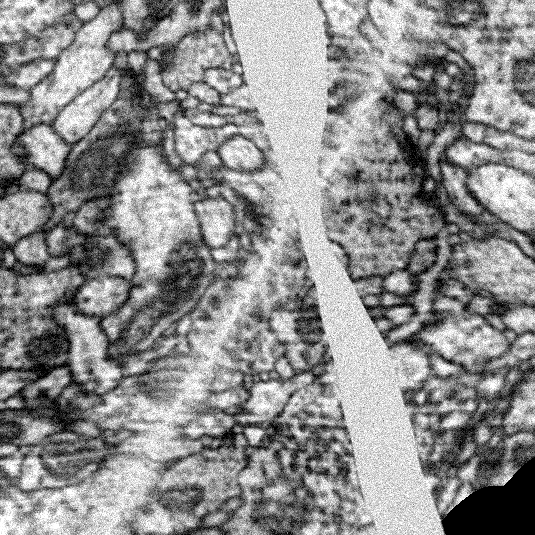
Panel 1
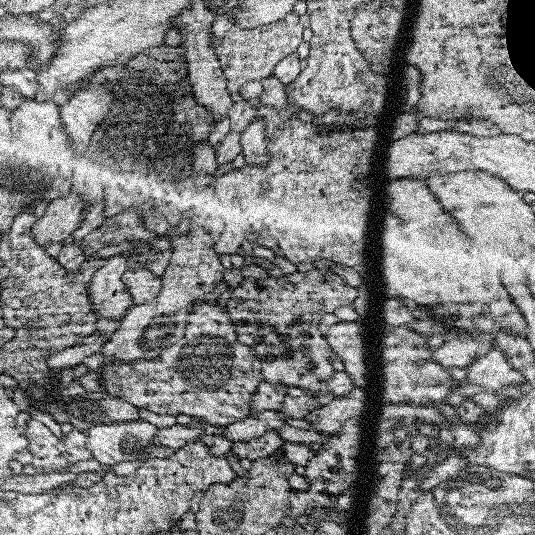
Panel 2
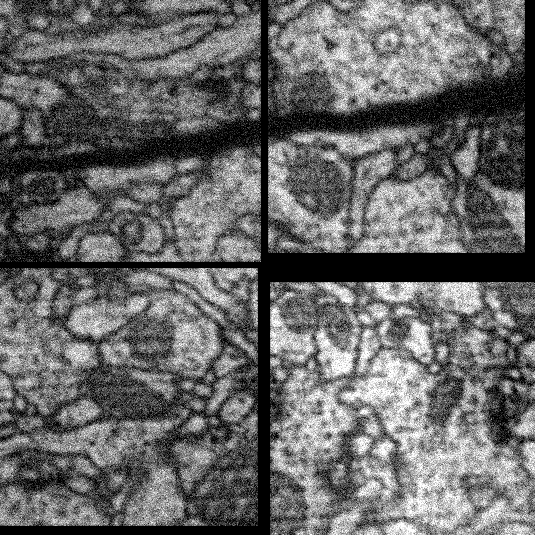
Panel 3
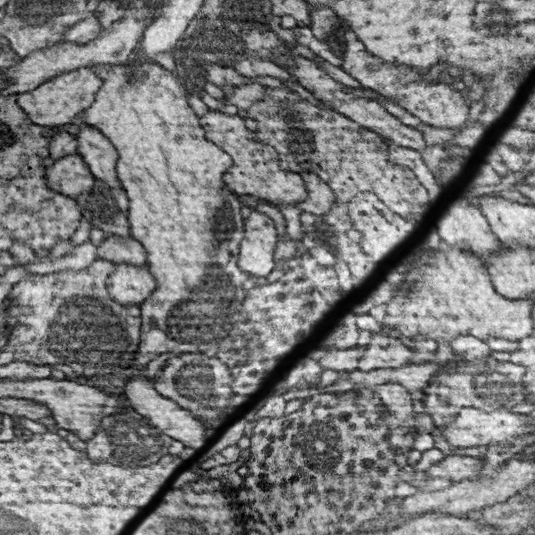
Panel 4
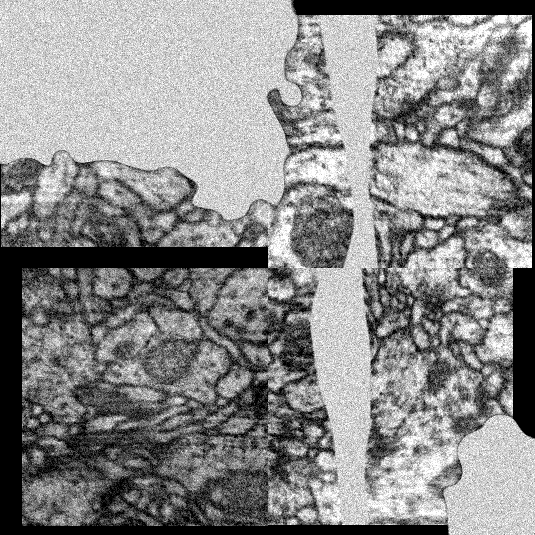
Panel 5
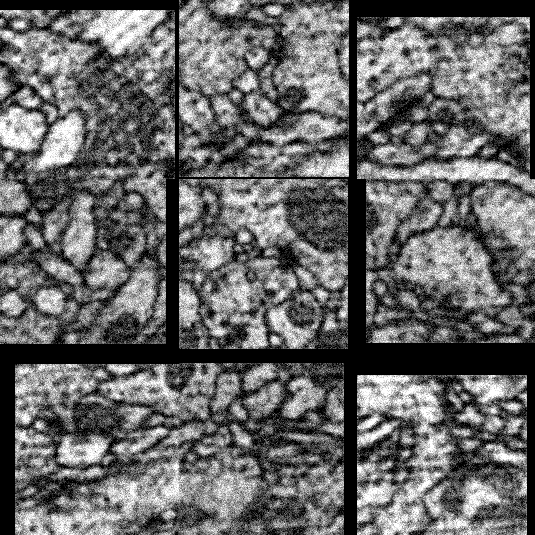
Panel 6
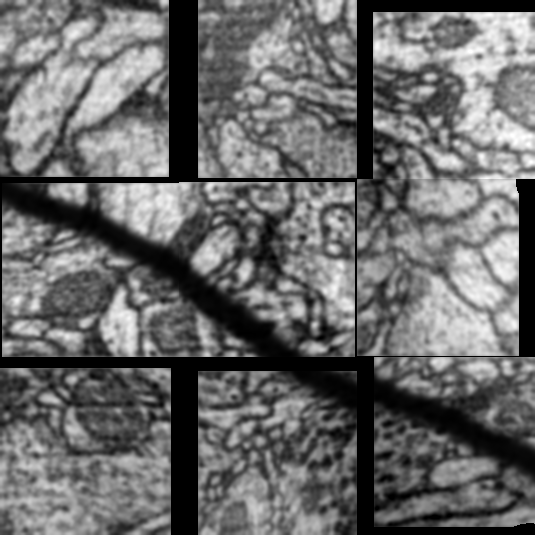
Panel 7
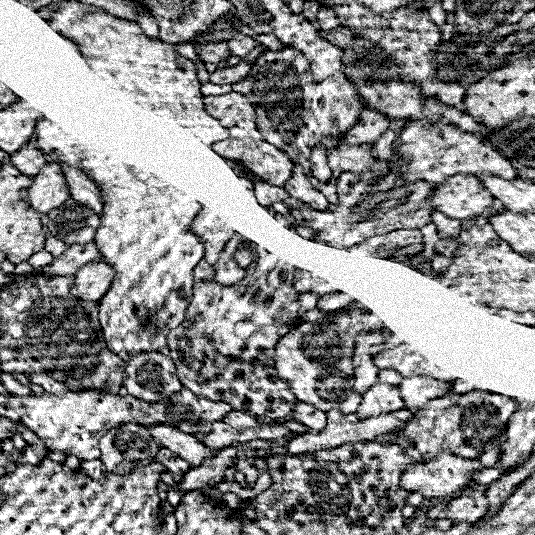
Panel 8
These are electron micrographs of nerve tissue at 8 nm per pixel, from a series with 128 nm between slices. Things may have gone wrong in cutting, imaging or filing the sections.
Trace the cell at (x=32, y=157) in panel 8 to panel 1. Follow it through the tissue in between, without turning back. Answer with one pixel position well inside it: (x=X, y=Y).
(x=31, y=181)

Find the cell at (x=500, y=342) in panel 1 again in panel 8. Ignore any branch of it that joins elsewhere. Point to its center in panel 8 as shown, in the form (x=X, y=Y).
(x=383, y=399)

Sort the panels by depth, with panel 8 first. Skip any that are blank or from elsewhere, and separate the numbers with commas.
8, 4, 7, 1, 2, 6, 5, 3

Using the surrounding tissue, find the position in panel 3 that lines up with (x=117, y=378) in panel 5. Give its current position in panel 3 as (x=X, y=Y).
(x=103, y=356)

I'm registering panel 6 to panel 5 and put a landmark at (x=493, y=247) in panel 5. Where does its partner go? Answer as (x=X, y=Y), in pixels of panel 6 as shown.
(x=505, y=214)

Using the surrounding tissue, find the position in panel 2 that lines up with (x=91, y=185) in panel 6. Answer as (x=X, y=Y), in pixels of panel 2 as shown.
(x=133, y=205)

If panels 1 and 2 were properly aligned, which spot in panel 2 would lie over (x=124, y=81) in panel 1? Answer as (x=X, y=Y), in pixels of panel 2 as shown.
(x=168, y=66)

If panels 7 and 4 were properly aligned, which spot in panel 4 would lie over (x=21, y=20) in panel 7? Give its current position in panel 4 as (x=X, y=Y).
(x=47, y=16)

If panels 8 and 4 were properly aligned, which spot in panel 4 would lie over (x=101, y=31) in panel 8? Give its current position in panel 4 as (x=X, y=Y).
(x=102, y=61)

